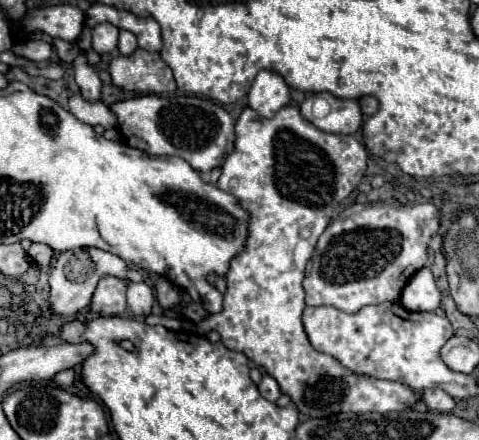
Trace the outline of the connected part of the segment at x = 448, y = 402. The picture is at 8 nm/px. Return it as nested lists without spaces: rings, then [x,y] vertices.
[[[439,388],[423,390],[423,402],[435,412],[451,412],[455,408],[453,396],[449,396],[445,390],[439,390]]]

